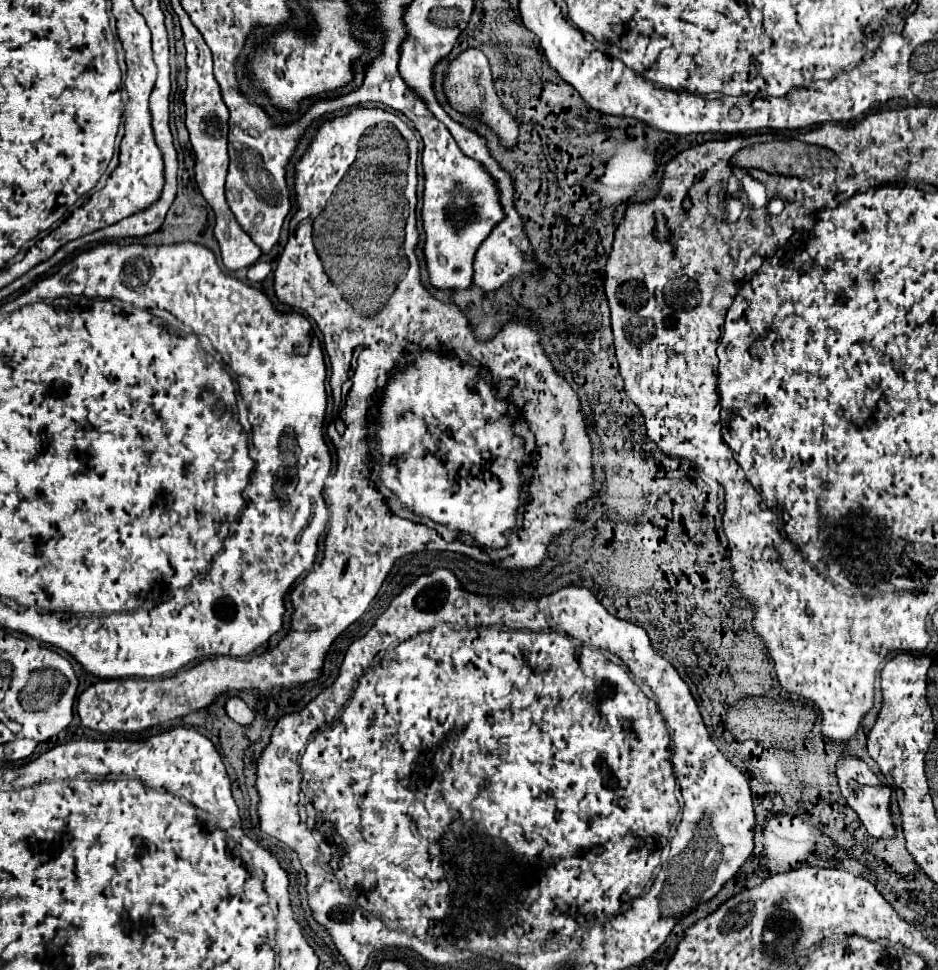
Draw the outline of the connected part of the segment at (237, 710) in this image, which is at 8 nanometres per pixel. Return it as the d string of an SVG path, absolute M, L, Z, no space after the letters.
M236 696L234 698L228 698L226 712L240 726L250 726L254 722L254 712L240 698L236 698Z

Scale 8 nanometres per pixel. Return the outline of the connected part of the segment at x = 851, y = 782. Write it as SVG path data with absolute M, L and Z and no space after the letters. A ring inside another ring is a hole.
M846 756L840 758L836 774L838 774L842 796L846 798L848 806L858 814L866 832L880 840L892 840L894 838L894 820L892 820L892 812L890 812L890 792L892 790L888 786L884 786L876 778L876 774L868 768L868 764L864 764L860 758L846 758Z

